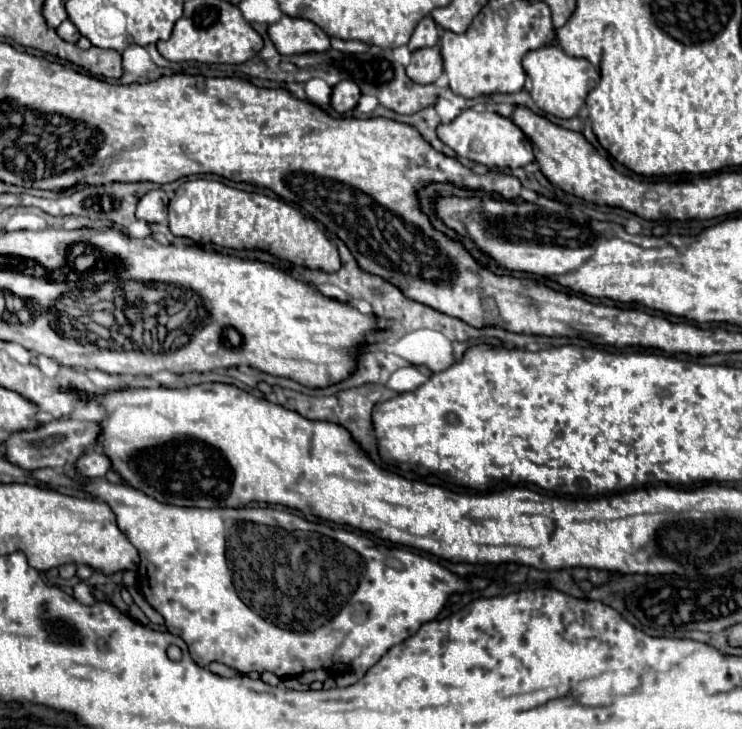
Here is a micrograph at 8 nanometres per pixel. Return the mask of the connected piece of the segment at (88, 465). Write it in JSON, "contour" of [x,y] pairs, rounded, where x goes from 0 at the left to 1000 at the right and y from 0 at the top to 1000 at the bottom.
{"contour":[[[121,616],[102,632],[102,643],[113,654],[137,657],[151,643],[151,632],[135,616]]]}

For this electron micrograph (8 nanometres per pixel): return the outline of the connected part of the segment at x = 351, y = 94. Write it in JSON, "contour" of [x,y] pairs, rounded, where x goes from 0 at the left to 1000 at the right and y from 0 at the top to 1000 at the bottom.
{"contour":[[[458,111],[456,117],[447,119],[447,147],[456,155],[474,152],[482,144],[485,136],[485,119],[477,111]]]}

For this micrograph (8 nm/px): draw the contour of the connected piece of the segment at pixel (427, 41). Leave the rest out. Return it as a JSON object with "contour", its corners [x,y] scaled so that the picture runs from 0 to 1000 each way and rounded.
{"contour":[[[574,21],[563,32],[561,43],[555,45],[555,53],[550,59],[550,67],[558,70],[558,67],[569,67],[569,64],[585,64],[590,59],[590,53],[593,53],[593,40],[585,32],[585,26],[580,21]]]}

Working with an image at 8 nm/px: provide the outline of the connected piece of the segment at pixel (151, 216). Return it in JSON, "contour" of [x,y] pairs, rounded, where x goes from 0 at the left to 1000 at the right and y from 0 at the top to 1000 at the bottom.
{"contour":[[[213,259],[197,265],[183,287],[183,298],[197,306],[218,306],[224,303],[224,284],[226,284],[226,267]]]}

